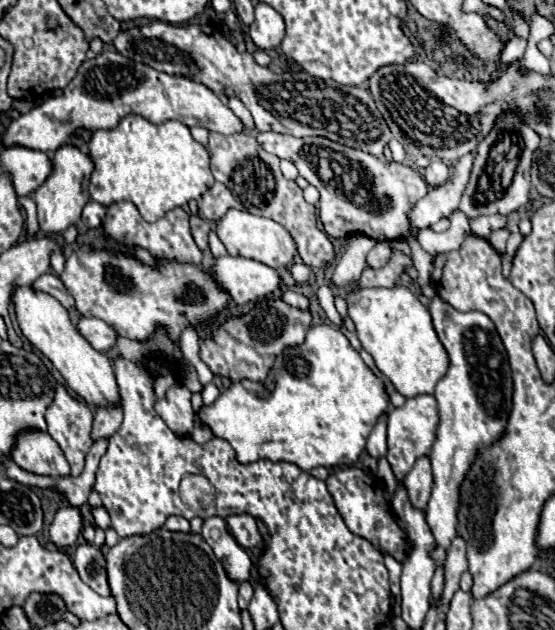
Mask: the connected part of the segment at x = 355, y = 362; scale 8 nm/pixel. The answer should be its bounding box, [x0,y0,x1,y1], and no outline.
[198,326,388,470]

